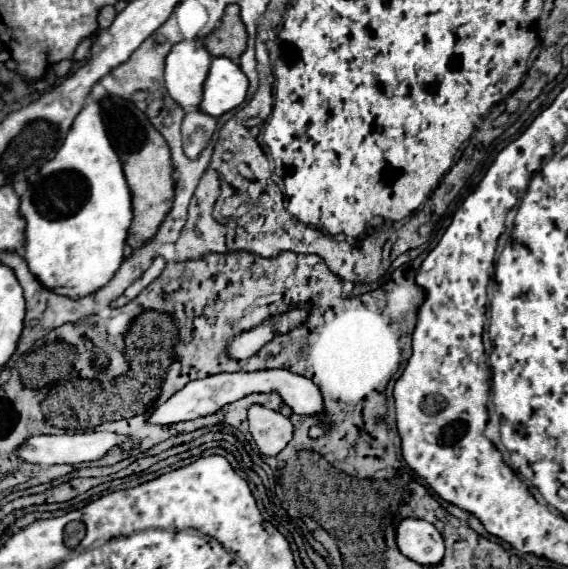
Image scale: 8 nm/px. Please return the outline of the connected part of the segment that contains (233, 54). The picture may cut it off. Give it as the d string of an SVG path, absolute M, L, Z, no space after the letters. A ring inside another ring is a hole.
M228 5L222 17L222 27L214 29L204 39L204 45L212 57L228 57L236 61L244 53L246 41L248 41L248 33L240 19L240 7Z

